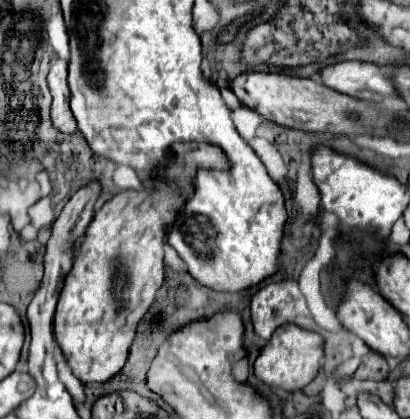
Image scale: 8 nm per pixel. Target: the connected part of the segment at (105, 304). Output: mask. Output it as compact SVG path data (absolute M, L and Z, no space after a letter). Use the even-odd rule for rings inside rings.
M176 145L172 151L176 153L176 161L174 165L170 165L170 169L164 171L164 181L156 181L150 189L144 191L122 191L110 201L106 201L100 211L96 211L92 223L88 225L76 249L74 265L68 277L64 279L64 287L54 317L54 337L64 355L68 357L72 373L82 383L104 383L124 367L136 327L144 317L144 313L154 303L156 293L164 283L164 259L162 259L164 257L162 243L166 239L164 231L174 221L184 197L188 197L196 169L198 167L228 169L226 155L216 145ZM118 273L124 273L126 277L126 289L122 291L122 297L126 299L128 307L120 307L120 297L114 289Z

